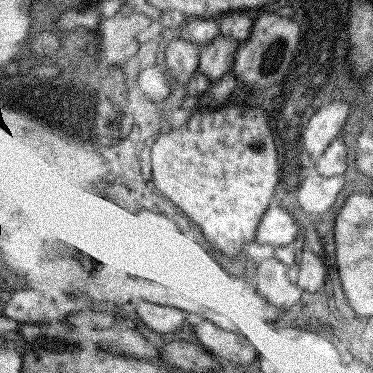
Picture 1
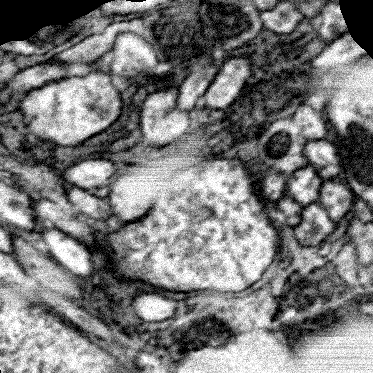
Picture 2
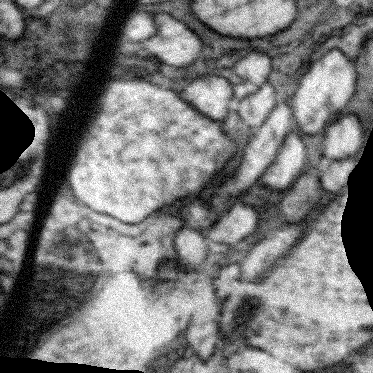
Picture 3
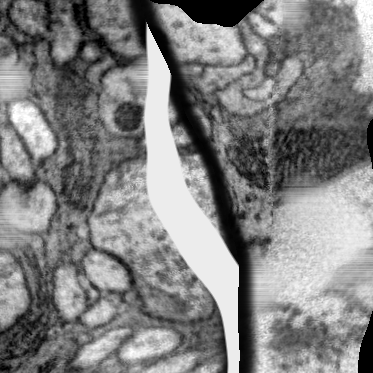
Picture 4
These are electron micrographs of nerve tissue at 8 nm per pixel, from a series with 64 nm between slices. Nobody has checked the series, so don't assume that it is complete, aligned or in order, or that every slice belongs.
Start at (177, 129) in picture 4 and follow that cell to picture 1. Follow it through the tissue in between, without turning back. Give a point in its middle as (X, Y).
(219, 94)

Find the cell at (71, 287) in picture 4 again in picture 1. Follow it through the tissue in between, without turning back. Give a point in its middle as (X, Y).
(312, 273)

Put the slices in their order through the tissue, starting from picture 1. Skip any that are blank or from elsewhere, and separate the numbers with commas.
1, 3, 2, 4

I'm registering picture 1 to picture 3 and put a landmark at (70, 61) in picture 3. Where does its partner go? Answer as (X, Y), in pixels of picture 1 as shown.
(341, 27)

